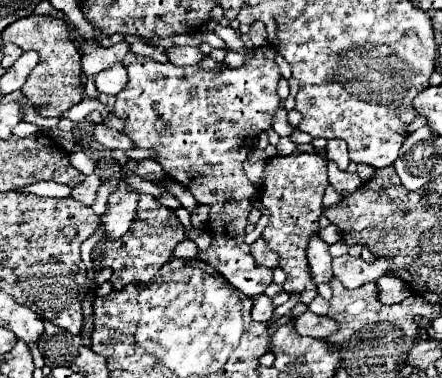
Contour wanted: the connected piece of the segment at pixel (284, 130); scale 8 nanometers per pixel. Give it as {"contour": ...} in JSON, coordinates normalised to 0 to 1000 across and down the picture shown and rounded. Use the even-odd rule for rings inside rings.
{"contour":[[[636,270],[636,280],[631,280],[631,291],[627,291],[627,302],[622,302],[622,323],[618,323],[618,344],[631,354],[631,360],[658,360],[672,339],[667,333],[658,333],[654,328],[654,317],[649,317],[649,291],[645,291],[645,280],[640,280],[640,270]]]}

